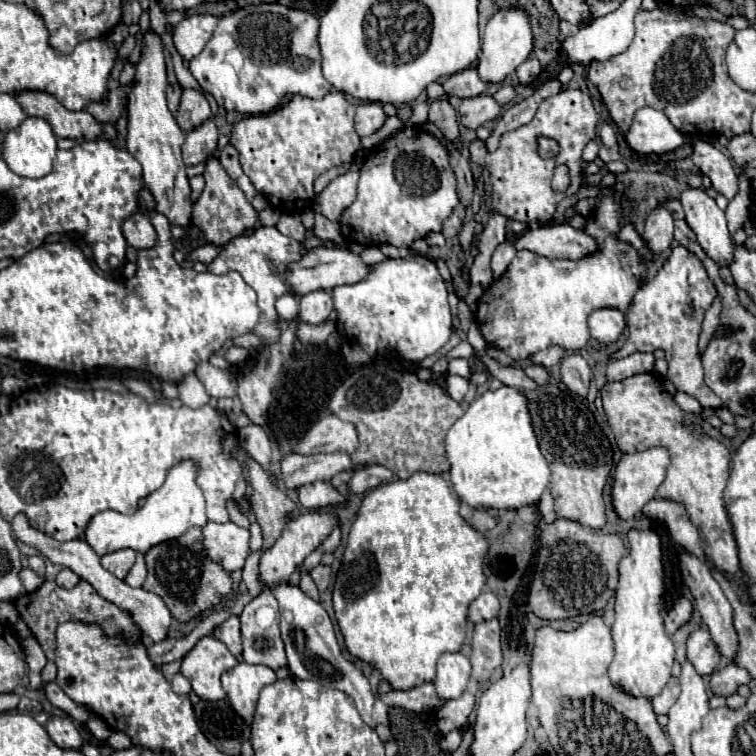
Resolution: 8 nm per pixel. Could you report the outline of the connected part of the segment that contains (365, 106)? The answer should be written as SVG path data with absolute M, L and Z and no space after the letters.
M363 102L357 106L357 114L355 114L355 130L357 134L363 136L371 136L375 130L379 130L385 122L385 112L383 106L379 102Z

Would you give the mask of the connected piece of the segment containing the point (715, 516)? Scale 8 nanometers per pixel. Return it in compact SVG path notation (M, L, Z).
M645 372L619 382L609 382L601 388L603 408L609 426L613 430L615 442L623 454L641 452L653 446L667 448L671 464L667 468L665 482L657 488L655 498L661 496L667 500L681 502L691 522L699 528L707 560L721 572L741 576L735 538L721 498L729 478L731 454L721 442L707 436L699 424L687 422L687 414L677 406L677 402L667 392L663 392L661 386L663 386L661 376L657 376L655 372Z

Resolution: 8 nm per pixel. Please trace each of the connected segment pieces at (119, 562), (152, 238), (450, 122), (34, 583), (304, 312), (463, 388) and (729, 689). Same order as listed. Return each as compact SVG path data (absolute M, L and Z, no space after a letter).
M129 548L101 556L101 566L121 580L127 576L133 564L135 564L135 550L129 550Z
M139 212L135 214L135 218L127 218L127 222L123 224L123 234L127 238L127 242L141 250L141 248L151 248L157 244L157 232L153 228L153 224L149 222L149 216Z
M433 100L429 106L429 120L439 126L447 140L459 144L459 124L457 124L457 112L447 100Z
M23 568L23 570L19 572L19 576L27 593L35 592L43 582L43 578L33 572L31 568Z
M317 290L301 296L299 300L299 320L305 324L321 324L331 314L331 294L327 290Z
M449 374L449 376L445 378L445 386L447 386L449 396L451 396L455 402L463 402L463 396L465 396L465 392L467 392L467 388L469 388L469 380L463 378L463 376L453 376L453 374Z
M729 662L725 668L721 670L715 670L711 674L711 680L709 680L709 688L711 688L711 694L715 696L731 696L733 692L737 692L737 688L741 684L749 684L751 682L751 676L747 674L747 670L739 668L735 662Z

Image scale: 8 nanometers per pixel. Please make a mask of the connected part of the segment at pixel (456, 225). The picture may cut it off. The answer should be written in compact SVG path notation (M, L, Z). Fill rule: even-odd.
M457 204L453 214L447 218L447 222L443 224L443 236L445 238L453 238L459 234L461 226L463 226L463 218L465 218L465 206L463 204Z

